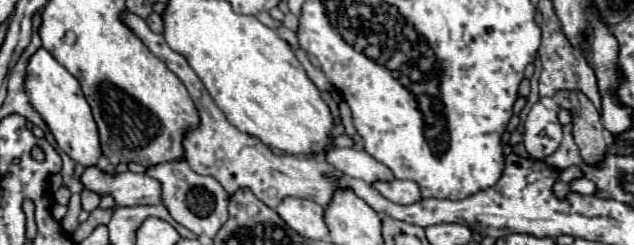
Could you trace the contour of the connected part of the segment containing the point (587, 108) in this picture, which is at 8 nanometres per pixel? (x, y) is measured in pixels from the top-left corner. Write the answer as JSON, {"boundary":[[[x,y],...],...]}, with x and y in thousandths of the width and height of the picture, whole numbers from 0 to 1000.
{"boundary":[[[875,380],[872,412],[901,461],[904,559],[923,665],[942,665],[954,633],[951,510],[942,445],[920,380]]]}

